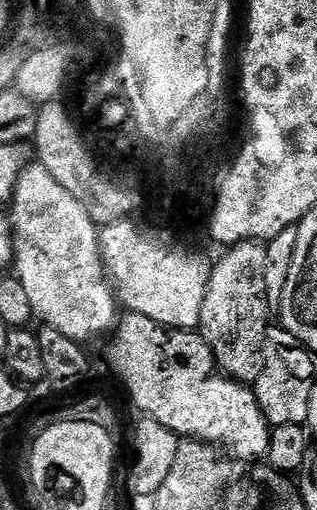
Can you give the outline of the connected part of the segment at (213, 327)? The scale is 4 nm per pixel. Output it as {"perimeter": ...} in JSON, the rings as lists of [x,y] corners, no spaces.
{"perimeter":[[[239,242],[237,246],[225,249],[224,255],[212,268],[212,275],[206,288],[206,300],[202,304],[202,316],[198,333],[213,350],[217,367],[229,379],[245,384],[255,384],[262,376],[264,367],[264,341],[268,335],[270,307],[266,296],[266,245],[259,242]]]}

